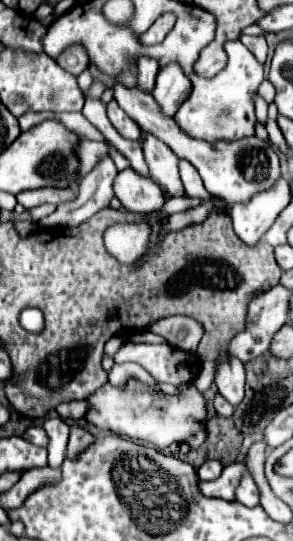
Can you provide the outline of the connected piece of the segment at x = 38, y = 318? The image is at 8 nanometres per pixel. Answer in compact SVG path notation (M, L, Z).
M25 309L19 317L21 325L27 329L27 331L41 331L43 329L43 313L39 309Z

